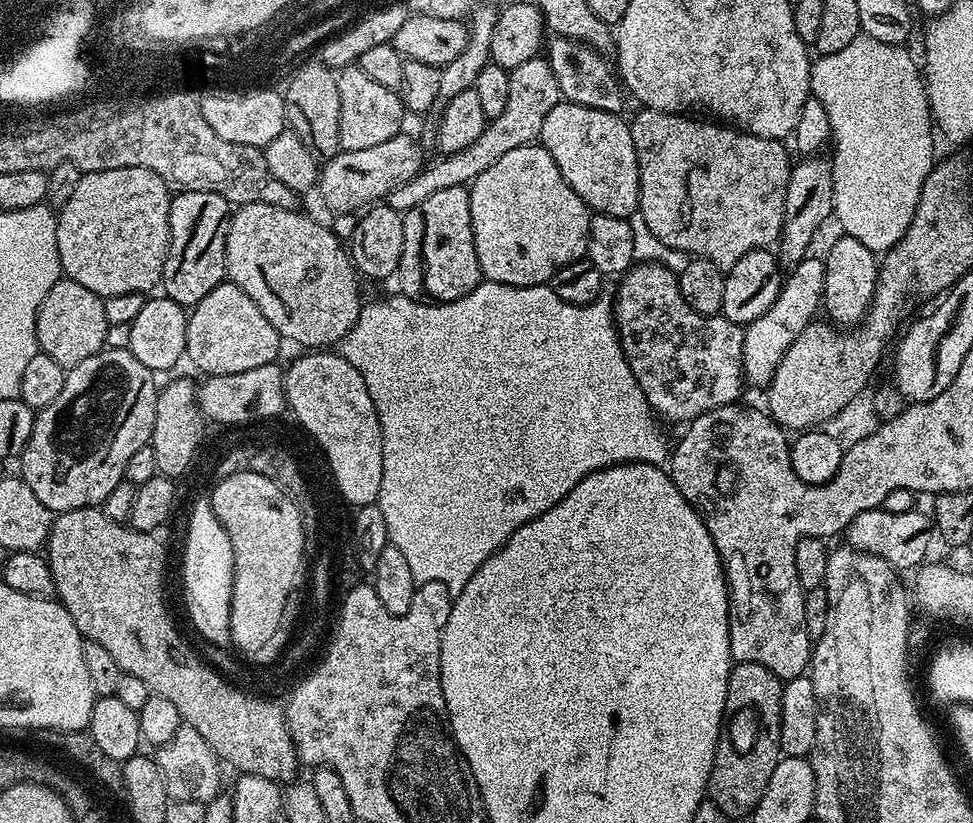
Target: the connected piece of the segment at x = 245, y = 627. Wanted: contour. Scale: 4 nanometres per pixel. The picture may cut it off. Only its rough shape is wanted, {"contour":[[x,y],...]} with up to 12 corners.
{"contour":[[260,476],[211,496],[233,546],[231,632],[272,636],[300,520]]}

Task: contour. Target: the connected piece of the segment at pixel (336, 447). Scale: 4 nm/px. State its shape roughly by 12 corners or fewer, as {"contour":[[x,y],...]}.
{"contour":[[336,350],[284,372],[295,423],[343,503],[377,503],[382,430],[366,382]]}

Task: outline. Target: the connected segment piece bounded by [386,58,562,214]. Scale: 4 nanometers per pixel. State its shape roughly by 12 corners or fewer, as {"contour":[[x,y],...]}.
{"contour":[[544,58],[509,71],[506,110],[466,150],[390,190],[403,214],[539,141],[562,100]]}

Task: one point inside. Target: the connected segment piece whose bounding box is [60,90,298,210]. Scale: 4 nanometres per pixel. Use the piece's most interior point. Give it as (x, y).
(167, 135)

